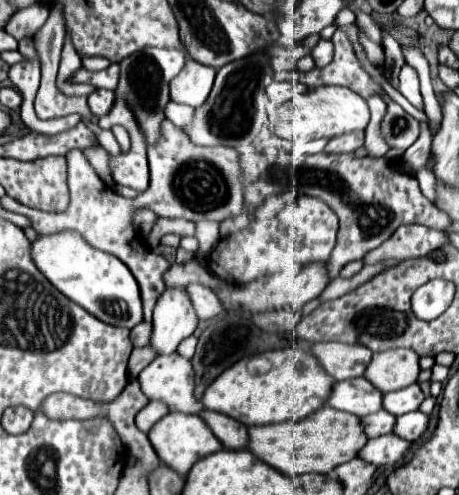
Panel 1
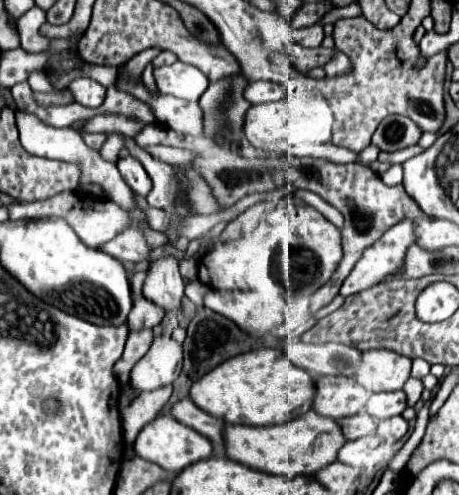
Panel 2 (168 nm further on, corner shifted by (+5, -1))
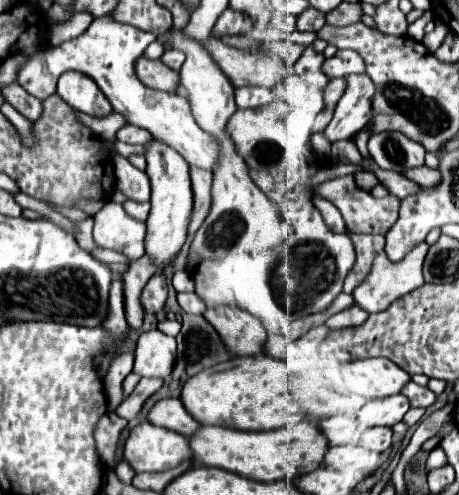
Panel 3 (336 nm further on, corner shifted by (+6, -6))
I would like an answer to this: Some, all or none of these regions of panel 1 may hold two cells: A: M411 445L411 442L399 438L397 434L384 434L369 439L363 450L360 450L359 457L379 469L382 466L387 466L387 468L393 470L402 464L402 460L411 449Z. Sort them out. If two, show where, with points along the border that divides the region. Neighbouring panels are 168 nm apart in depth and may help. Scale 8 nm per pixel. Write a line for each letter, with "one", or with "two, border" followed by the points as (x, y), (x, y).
A: one

